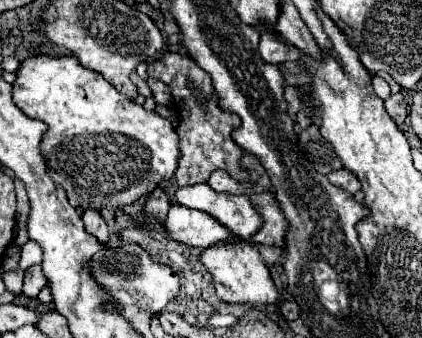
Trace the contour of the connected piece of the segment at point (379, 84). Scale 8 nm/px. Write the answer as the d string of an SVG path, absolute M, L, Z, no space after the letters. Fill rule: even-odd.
M373 76L373 90L375 90L375 94L377 94L379 98L383 98L383 100L387 100L387 98L391 96L389 84L387 84L383 78L379 78L379 76Z

